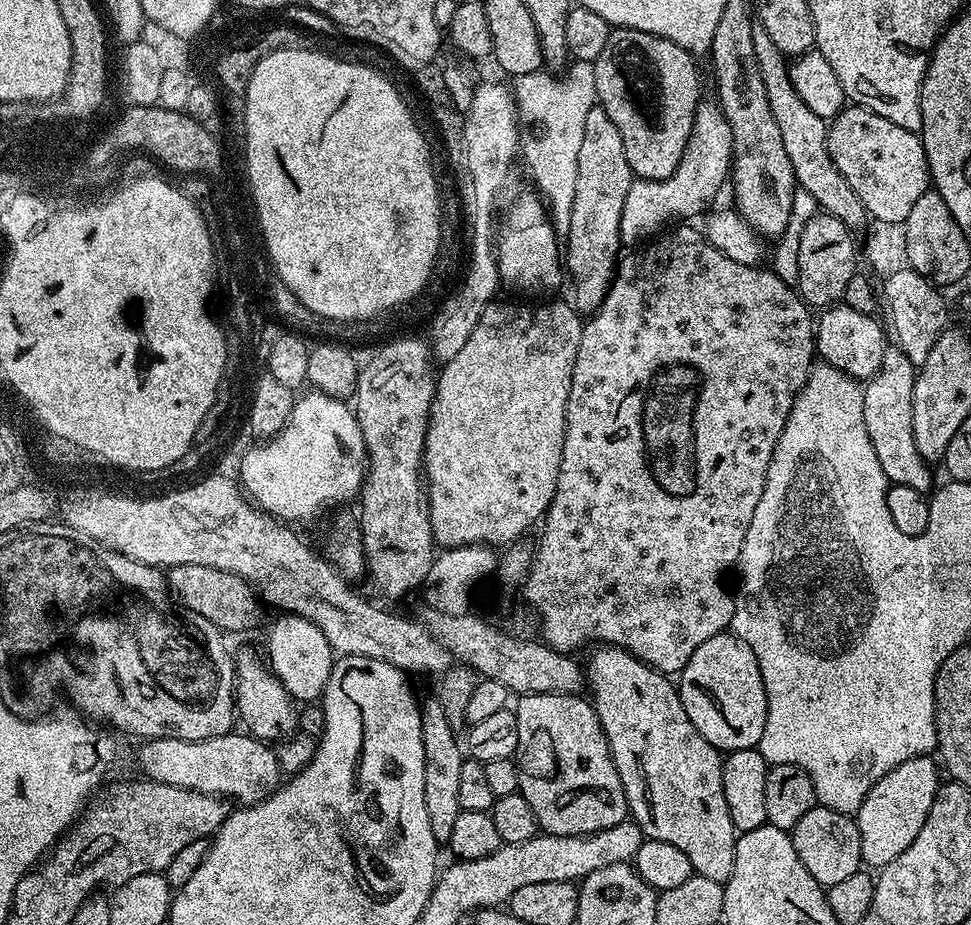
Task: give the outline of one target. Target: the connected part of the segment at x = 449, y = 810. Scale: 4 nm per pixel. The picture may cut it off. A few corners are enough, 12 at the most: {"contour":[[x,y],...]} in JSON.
{"contour":[[423,701],[430,830],[447,845],[458,822],[465,749],[442,706]]}

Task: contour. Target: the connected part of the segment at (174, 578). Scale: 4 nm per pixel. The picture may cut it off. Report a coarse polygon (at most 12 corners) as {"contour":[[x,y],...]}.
{"contour":[[214,566],[167,569],[176,603],[221,632],[260,620],[258,593]]}

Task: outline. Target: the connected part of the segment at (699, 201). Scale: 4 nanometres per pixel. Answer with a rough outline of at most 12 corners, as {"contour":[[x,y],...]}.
{"contour":[[701,99],[678,170],[637,179],[621,241],[706,209],[729,179],[733,131]]}

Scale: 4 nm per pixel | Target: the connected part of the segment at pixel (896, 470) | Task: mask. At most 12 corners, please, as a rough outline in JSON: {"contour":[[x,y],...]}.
{"contour":[[900,348],[864,384],[862,418],[892,484],[931,493],[914,444],[917,365]]}

